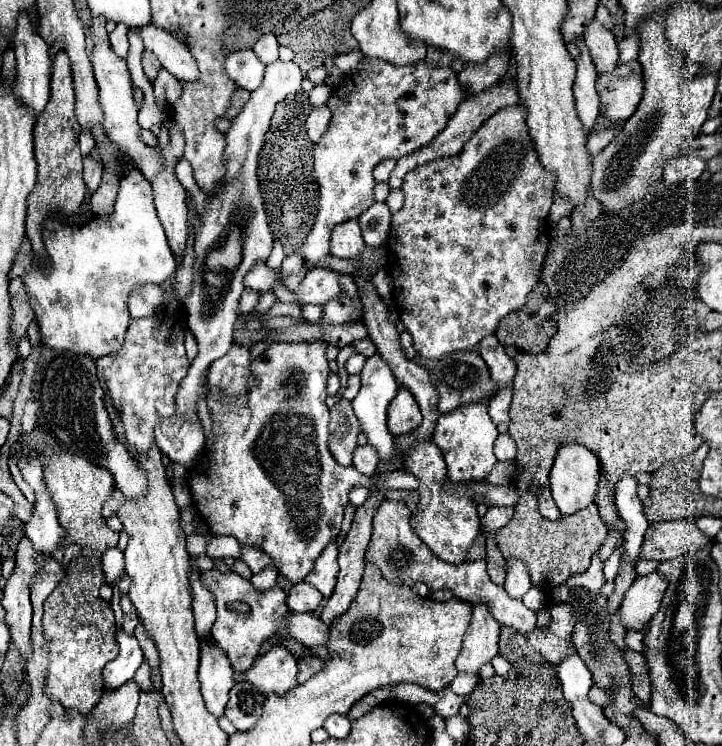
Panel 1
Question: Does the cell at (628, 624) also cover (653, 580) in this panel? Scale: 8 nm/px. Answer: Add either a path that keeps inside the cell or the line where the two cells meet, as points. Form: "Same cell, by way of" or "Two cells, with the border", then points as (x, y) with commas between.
Same cell, by way of (639, 601)

